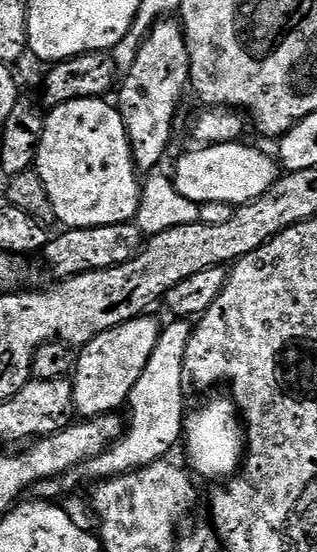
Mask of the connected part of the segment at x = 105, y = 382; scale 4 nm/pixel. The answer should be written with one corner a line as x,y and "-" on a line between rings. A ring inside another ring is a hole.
143,314
92,338
77,353
72,383
74,410
79,417
118,412
121,404
123,407
129,401
136,382
140,382
140,374
144,374
144,366
148,366
148,358
152,358
152,350
156,350
159,331
160,324
150,314

